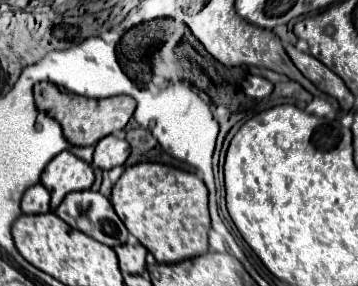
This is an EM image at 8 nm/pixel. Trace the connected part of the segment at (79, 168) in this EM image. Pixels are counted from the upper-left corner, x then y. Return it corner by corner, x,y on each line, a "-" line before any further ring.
62,151
56,159
48,163
48,167
42,173
40,181
48,193
50,193
50,209
54,209
62,203
64,195
70,191
86,191
94,183
94,171
88,163
80,161
70,151

